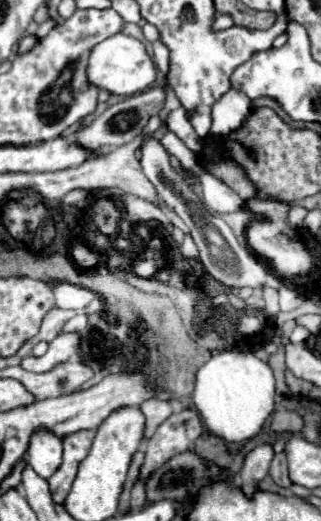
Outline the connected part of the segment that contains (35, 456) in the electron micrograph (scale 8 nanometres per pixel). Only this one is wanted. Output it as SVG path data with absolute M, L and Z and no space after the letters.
M38 431L30 439L26 453L26 465L30 465L42 479L50 479L62 463L62 441L48 431Z

